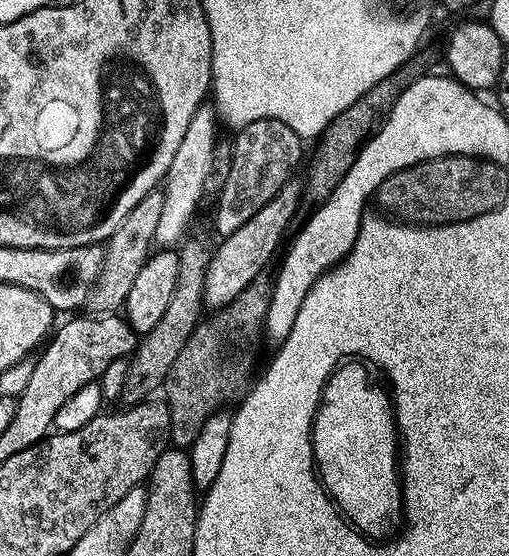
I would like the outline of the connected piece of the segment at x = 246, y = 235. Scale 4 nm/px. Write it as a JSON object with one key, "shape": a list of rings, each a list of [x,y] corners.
{"shape":[[[298,180],[287,181],[277,195],[273,196],[263,207],[257,209],[247,222],[232,233],[222,238],[219,250],[211,253],[211,261],[207,264],[205,287],[203,288],[203,303],[208,310],[218,311],[236,301],[241,291],[249,288],[260,276],[259,273],[271,261],[275,252],[280,252],[284,244],[283,232],[291,221],[291,216],[301,209],[300,198],[303,195],[303,186]]]}

